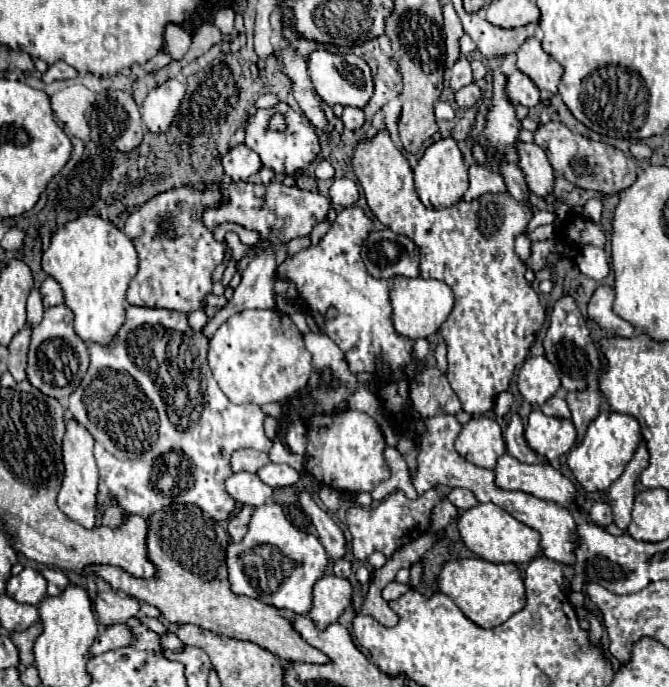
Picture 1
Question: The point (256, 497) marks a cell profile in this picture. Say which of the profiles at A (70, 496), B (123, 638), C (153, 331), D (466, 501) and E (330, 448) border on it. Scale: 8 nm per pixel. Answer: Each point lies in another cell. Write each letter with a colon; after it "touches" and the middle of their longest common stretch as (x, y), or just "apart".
A: apart
B: apart
C: touches (228, 493)
D: apart
E: apart

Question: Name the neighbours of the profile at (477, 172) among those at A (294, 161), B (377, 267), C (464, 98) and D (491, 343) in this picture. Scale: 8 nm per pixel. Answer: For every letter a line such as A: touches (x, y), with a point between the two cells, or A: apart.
A: apart
B: apart
C: apart
D: touches (483, 195)

